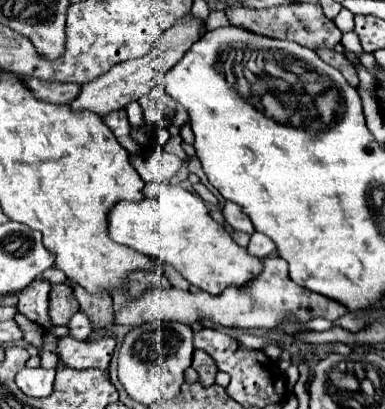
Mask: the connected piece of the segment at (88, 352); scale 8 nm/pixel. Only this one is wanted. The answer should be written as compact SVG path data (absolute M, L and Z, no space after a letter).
M66 336L66 338L60 338L56 352L58 352L58 358L62 358L62 362L68 368L74 368L74 370L100 368L100 370L106 370L110 364L114 348L116 348L114 338L80 342L80 340L74 340L72 336Z

